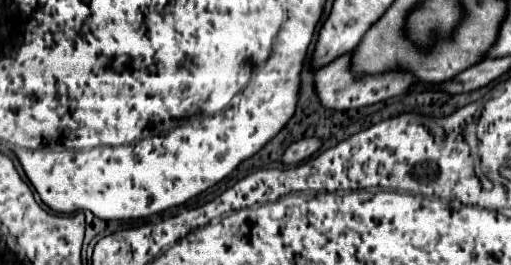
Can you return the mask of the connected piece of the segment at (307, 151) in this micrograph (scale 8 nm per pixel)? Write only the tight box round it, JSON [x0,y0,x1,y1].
[281,139,321,165]

